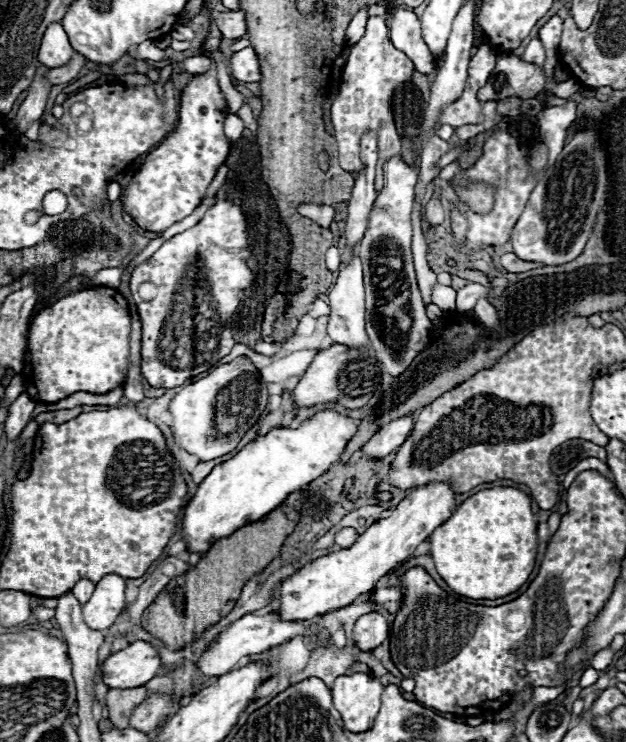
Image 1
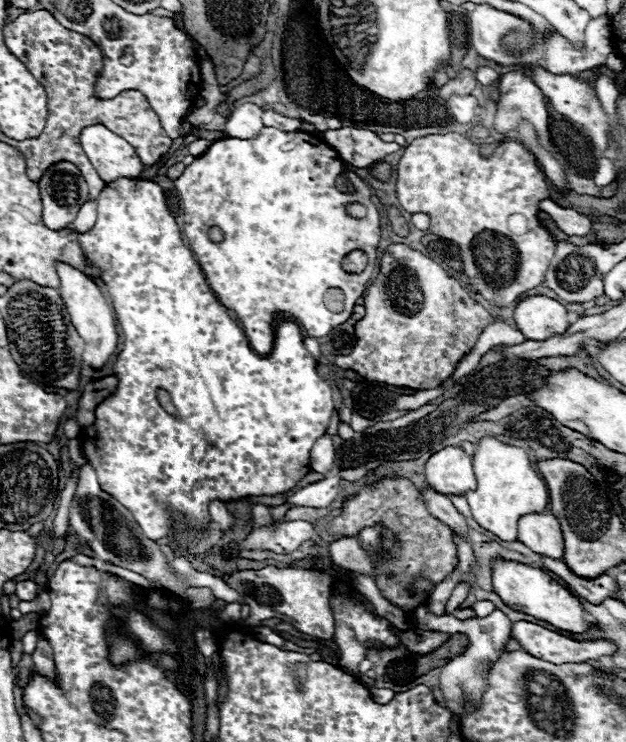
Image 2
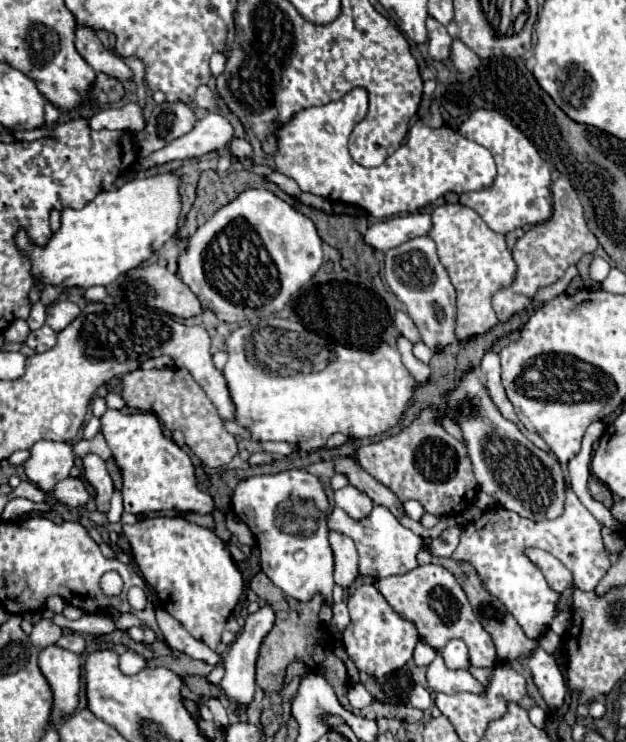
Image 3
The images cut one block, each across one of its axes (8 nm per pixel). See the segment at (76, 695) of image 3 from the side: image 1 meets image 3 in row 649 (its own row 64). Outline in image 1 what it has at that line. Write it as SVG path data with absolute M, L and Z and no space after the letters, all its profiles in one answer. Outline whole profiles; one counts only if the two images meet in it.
M52 22L42 36L40 50L38 50L38 60L48 68L58 68L58 66L64 66L70 60L72 52L74 50L68 42L68 36L66 36L62 24Z

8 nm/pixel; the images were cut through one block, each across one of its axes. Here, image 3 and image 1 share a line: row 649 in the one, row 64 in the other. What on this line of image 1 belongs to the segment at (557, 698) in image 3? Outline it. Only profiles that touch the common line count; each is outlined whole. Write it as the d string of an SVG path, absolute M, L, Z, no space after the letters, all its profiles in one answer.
M534 38L534 40L526 46L522 58L524 58L526 62L532 62L532 64L542 66L542 64L544 64L544 46L542 46L542 42L540 42L538 38Z

